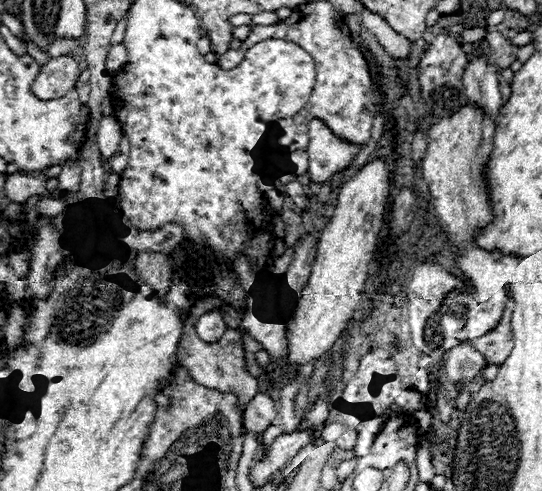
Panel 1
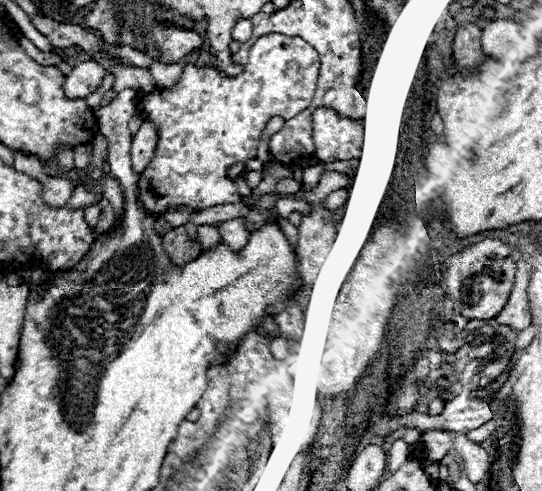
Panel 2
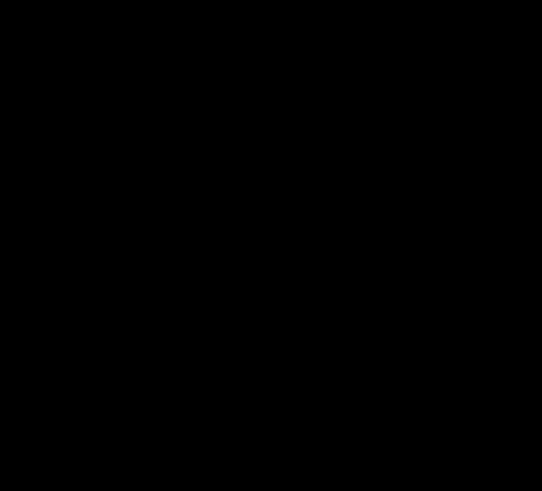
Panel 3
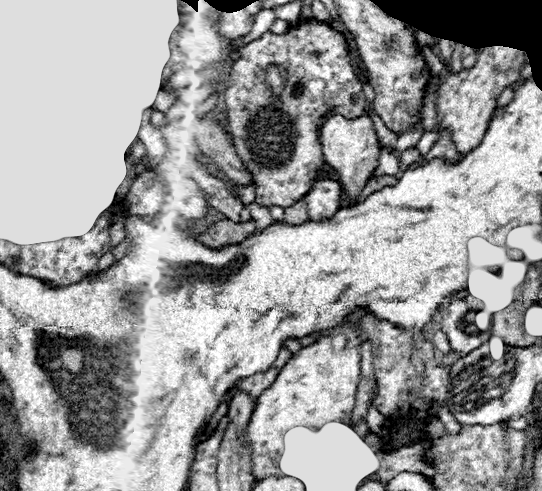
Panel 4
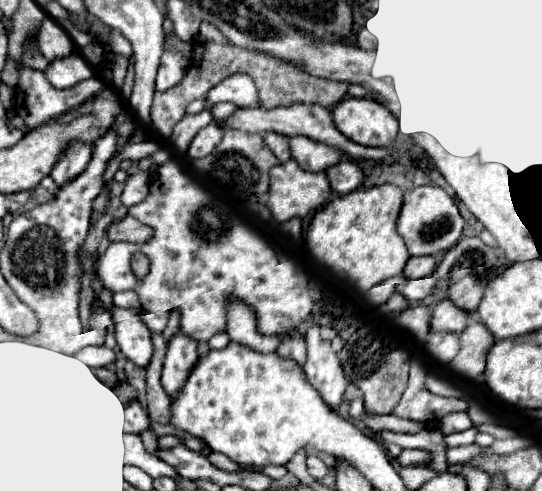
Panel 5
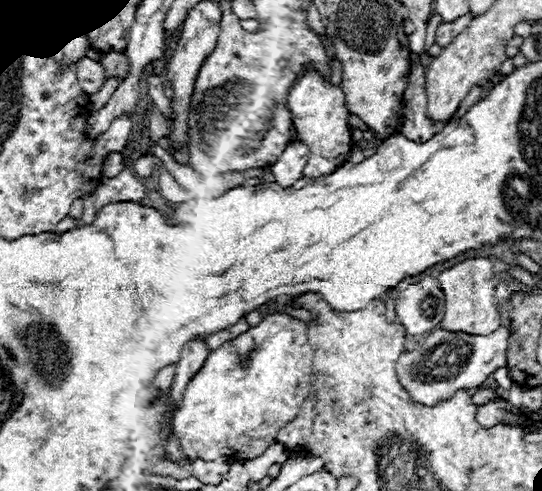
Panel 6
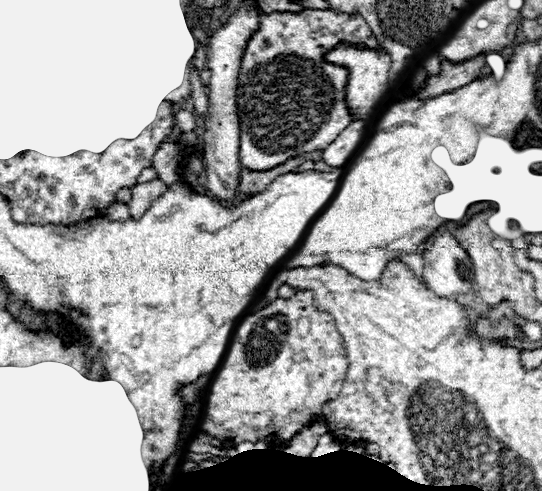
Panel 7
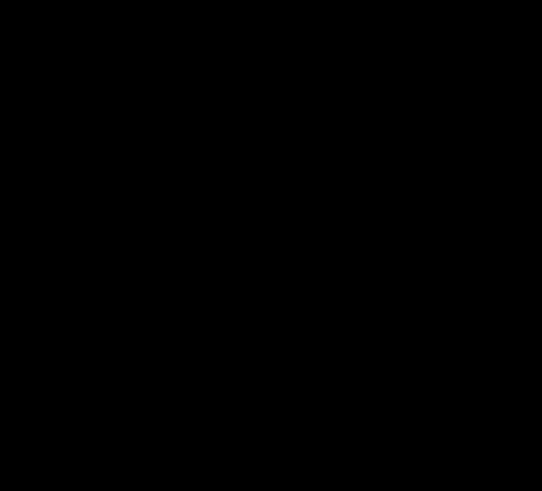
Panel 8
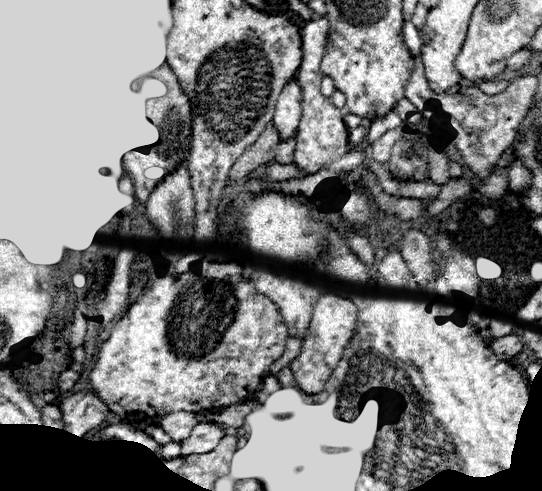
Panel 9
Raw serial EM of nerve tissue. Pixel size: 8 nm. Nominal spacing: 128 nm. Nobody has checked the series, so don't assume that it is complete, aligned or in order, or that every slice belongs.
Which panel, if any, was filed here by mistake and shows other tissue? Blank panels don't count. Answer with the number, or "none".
5

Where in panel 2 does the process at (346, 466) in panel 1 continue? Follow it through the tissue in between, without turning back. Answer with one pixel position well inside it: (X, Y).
(400, 452)

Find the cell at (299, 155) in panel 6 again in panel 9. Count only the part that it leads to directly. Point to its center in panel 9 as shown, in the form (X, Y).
(287, 115)

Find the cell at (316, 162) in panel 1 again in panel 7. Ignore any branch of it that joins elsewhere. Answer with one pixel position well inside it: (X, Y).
(368, 94)

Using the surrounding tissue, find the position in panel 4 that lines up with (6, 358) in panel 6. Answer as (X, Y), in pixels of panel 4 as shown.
(56, 399)

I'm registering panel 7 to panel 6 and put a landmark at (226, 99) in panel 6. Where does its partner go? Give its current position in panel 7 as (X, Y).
(279, 77)

